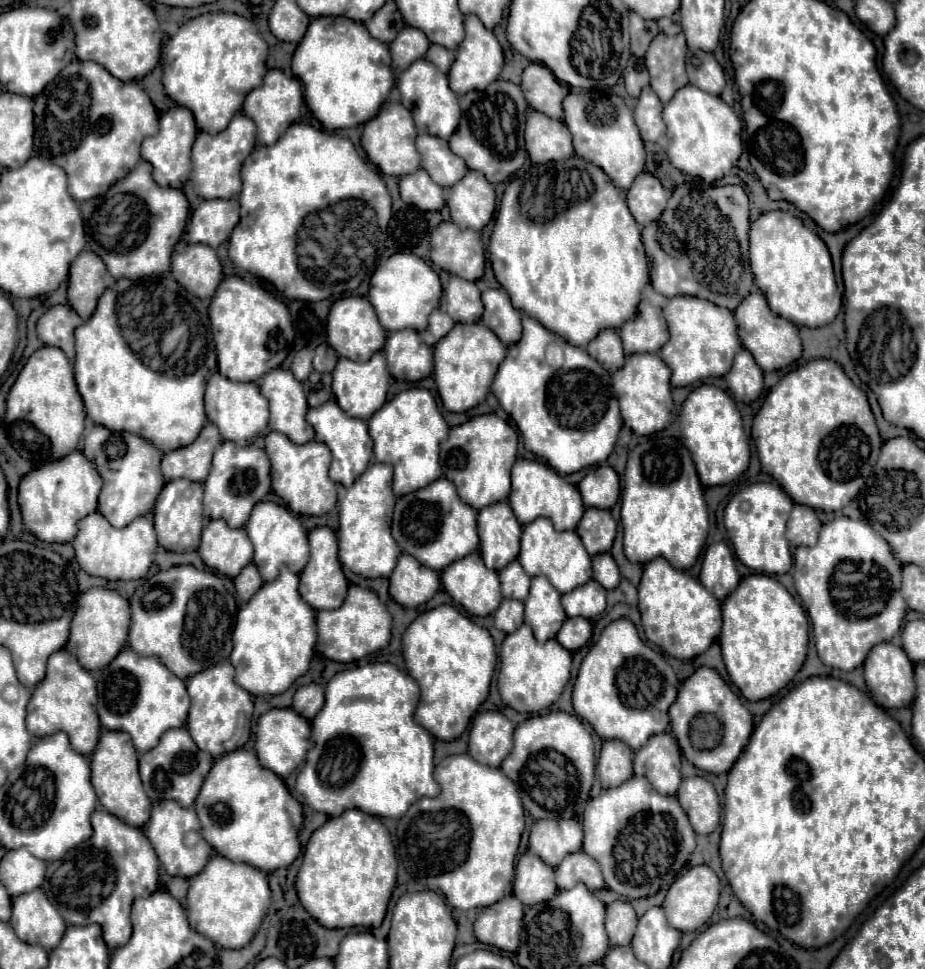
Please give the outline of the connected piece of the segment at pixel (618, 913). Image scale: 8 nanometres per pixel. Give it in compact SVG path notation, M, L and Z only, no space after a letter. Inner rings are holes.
M615 901L607 905L605 929L609 933L611 945L629 945L637 927L637 915L631 903Z

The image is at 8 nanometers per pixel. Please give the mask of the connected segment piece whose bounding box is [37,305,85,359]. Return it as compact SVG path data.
M55 305L45 311L37 321L37 335L45 345L55 345L67 353L69 359L75 357L73 331L85 321L73 311L71 305Z

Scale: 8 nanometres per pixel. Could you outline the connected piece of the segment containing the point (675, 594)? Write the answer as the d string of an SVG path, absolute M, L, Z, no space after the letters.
M653 559L645 565L639 583L639 611L645 637L677 659L701 655L721 631L721 603L689 573L675 571L667 559Z

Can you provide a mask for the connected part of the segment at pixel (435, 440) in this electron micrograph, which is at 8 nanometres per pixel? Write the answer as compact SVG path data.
M407 389L395 395L369 419L369 433L375 441L375 459L393 465L393 493L397 497L417 491L441 477L439 443L447 439L447 423L427 389Z

